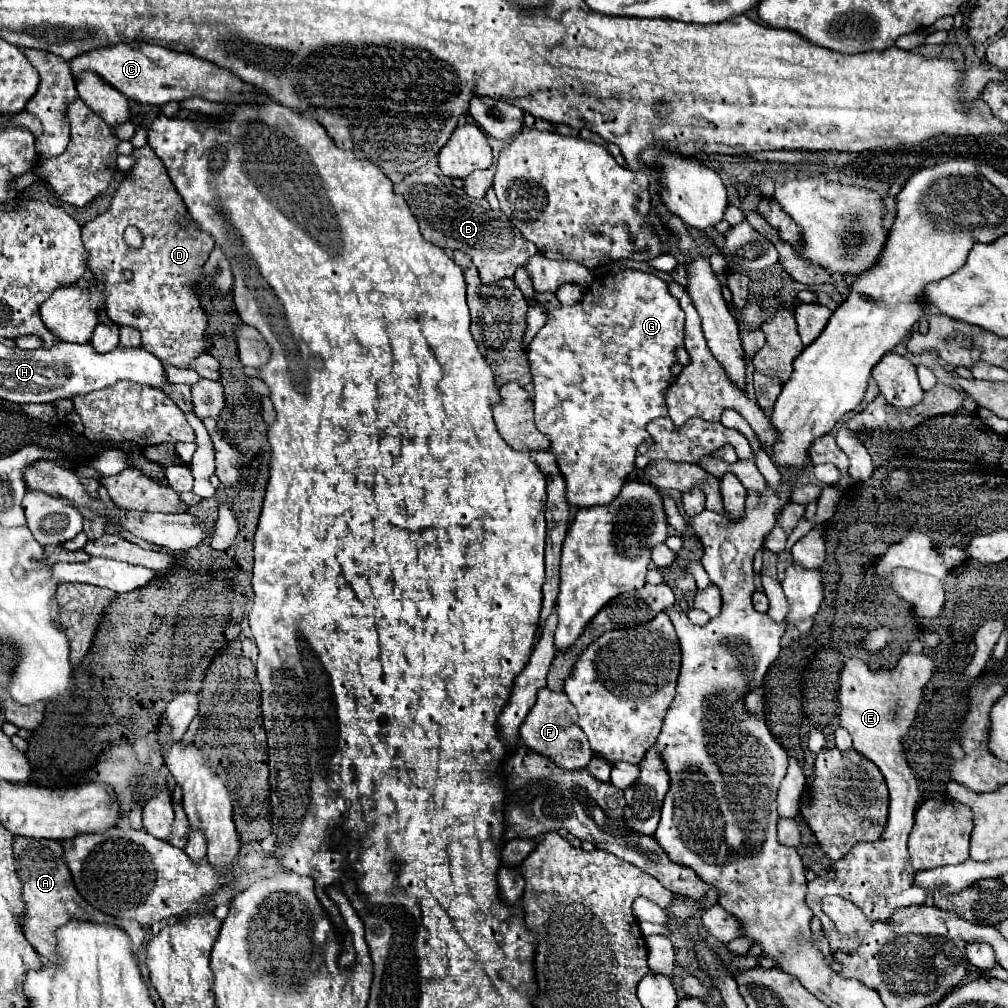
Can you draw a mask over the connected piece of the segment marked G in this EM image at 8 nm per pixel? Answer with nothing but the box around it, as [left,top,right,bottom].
[528,271,684,507]

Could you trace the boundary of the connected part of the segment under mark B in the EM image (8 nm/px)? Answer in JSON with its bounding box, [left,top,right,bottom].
[394,171,538,285]

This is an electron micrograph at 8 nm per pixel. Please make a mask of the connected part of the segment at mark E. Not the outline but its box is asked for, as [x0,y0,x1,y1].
[806,653,934,951]

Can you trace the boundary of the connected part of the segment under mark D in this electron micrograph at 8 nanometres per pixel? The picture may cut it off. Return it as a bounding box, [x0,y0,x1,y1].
[82,145,214,369]

